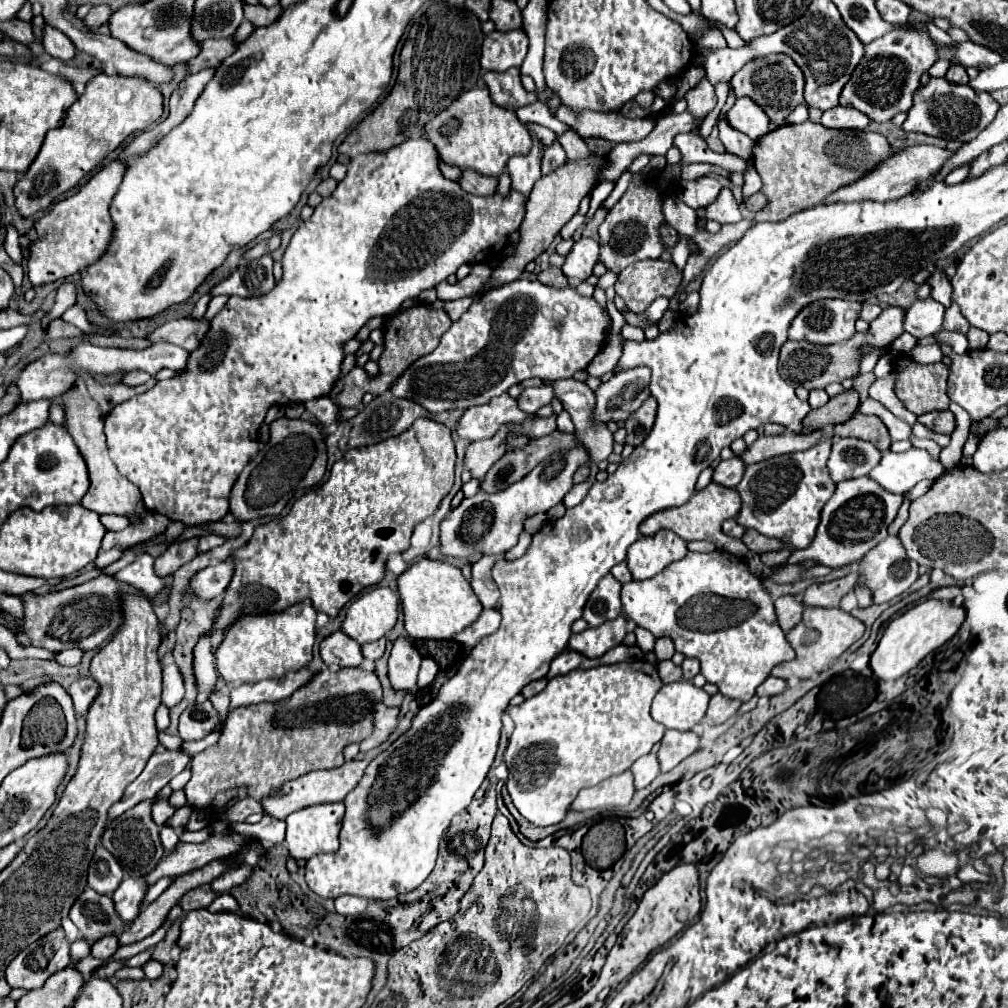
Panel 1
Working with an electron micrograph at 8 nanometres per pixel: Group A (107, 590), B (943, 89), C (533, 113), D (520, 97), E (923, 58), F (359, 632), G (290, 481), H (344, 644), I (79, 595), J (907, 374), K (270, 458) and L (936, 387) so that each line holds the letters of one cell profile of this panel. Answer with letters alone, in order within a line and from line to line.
A I
B
C
D
E
F
G K
H
J L

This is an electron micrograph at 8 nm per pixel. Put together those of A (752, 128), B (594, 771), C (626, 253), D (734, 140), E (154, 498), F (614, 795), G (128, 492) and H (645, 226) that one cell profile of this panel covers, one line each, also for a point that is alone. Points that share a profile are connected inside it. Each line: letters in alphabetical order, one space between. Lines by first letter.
A
B
C H
D
E
F
G

